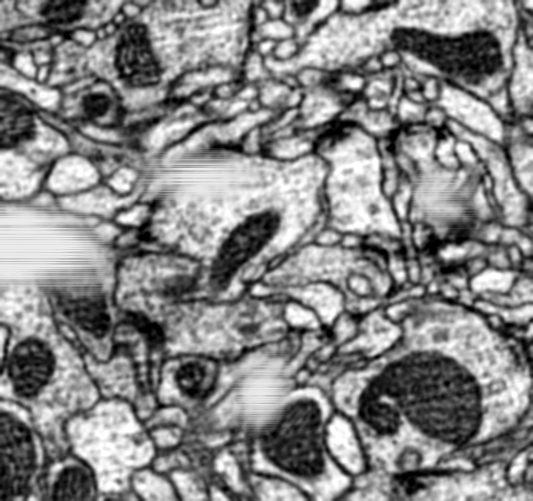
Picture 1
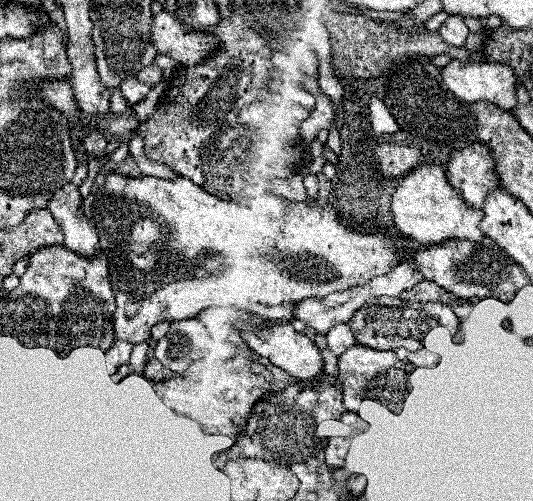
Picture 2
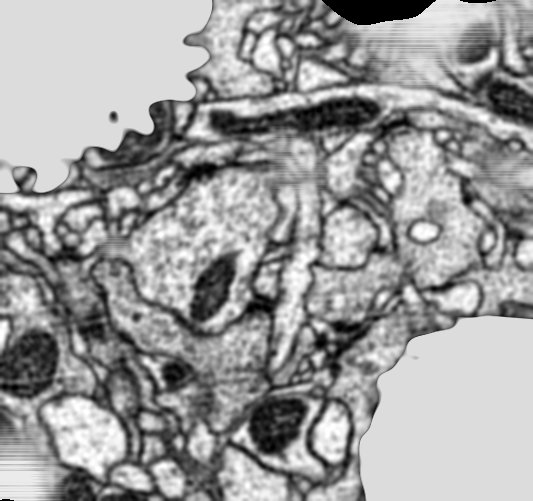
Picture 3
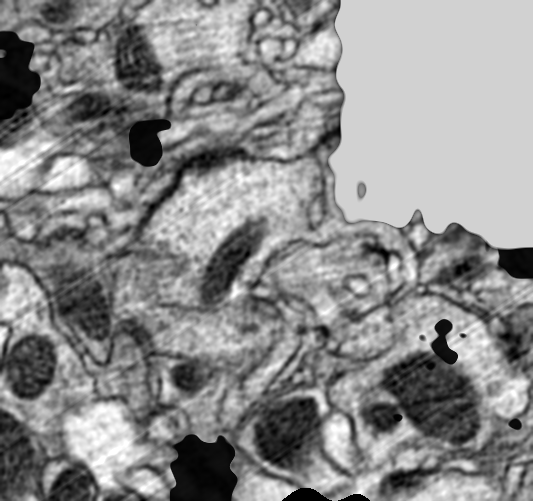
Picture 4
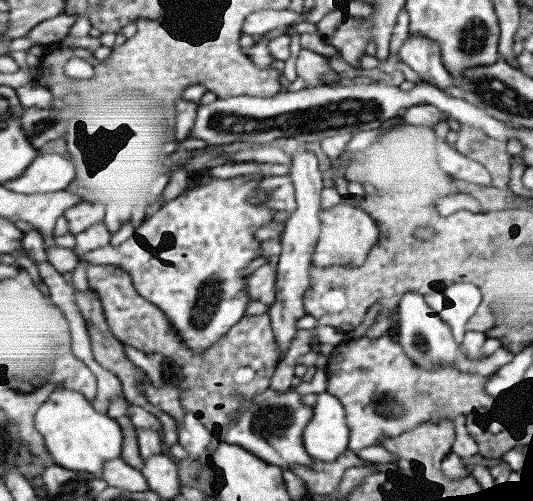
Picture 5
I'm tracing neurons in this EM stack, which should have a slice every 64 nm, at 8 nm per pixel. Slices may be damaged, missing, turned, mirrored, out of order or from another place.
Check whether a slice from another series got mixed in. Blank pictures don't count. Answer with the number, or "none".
2

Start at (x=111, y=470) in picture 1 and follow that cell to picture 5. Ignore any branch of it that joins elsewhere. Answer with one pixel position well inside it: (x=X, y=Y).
(x=79, y=439)

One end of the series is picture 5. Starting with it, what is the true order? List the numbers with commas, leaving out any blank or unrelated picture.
5, 3, 4, 1

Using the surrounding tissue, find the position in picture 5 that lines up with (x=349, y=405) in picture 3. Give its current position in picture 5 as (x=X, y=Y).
(x=349, y=405)

